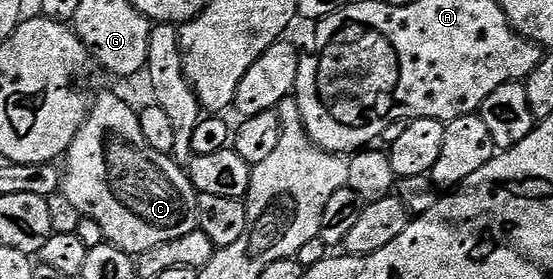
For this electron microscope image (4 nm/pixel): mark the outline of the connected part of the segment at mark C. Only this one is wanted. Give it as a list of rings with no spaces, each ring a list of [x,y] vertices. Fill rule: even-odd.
[[[107,91],[104,95],[97,96],[95,103],[93,99],[74,136],[73,145],[65,151],[67,171],[65,167],[61,191],[69,197],[69,201],[73,201],[73,205],[77,205],[83,216],[101,225],[101,233],[106,242],[120,247],[126,255],[138,257],[153,249],[153,245],[165,245],[165,241],[177,241],[177,237],[185,237],[185,233],[199,230],[199,195],[191,184],[191,178],[171,155],[161,153],[147,144],[145,133],[141,133],[139,111],[131,108],[121,96]]]

